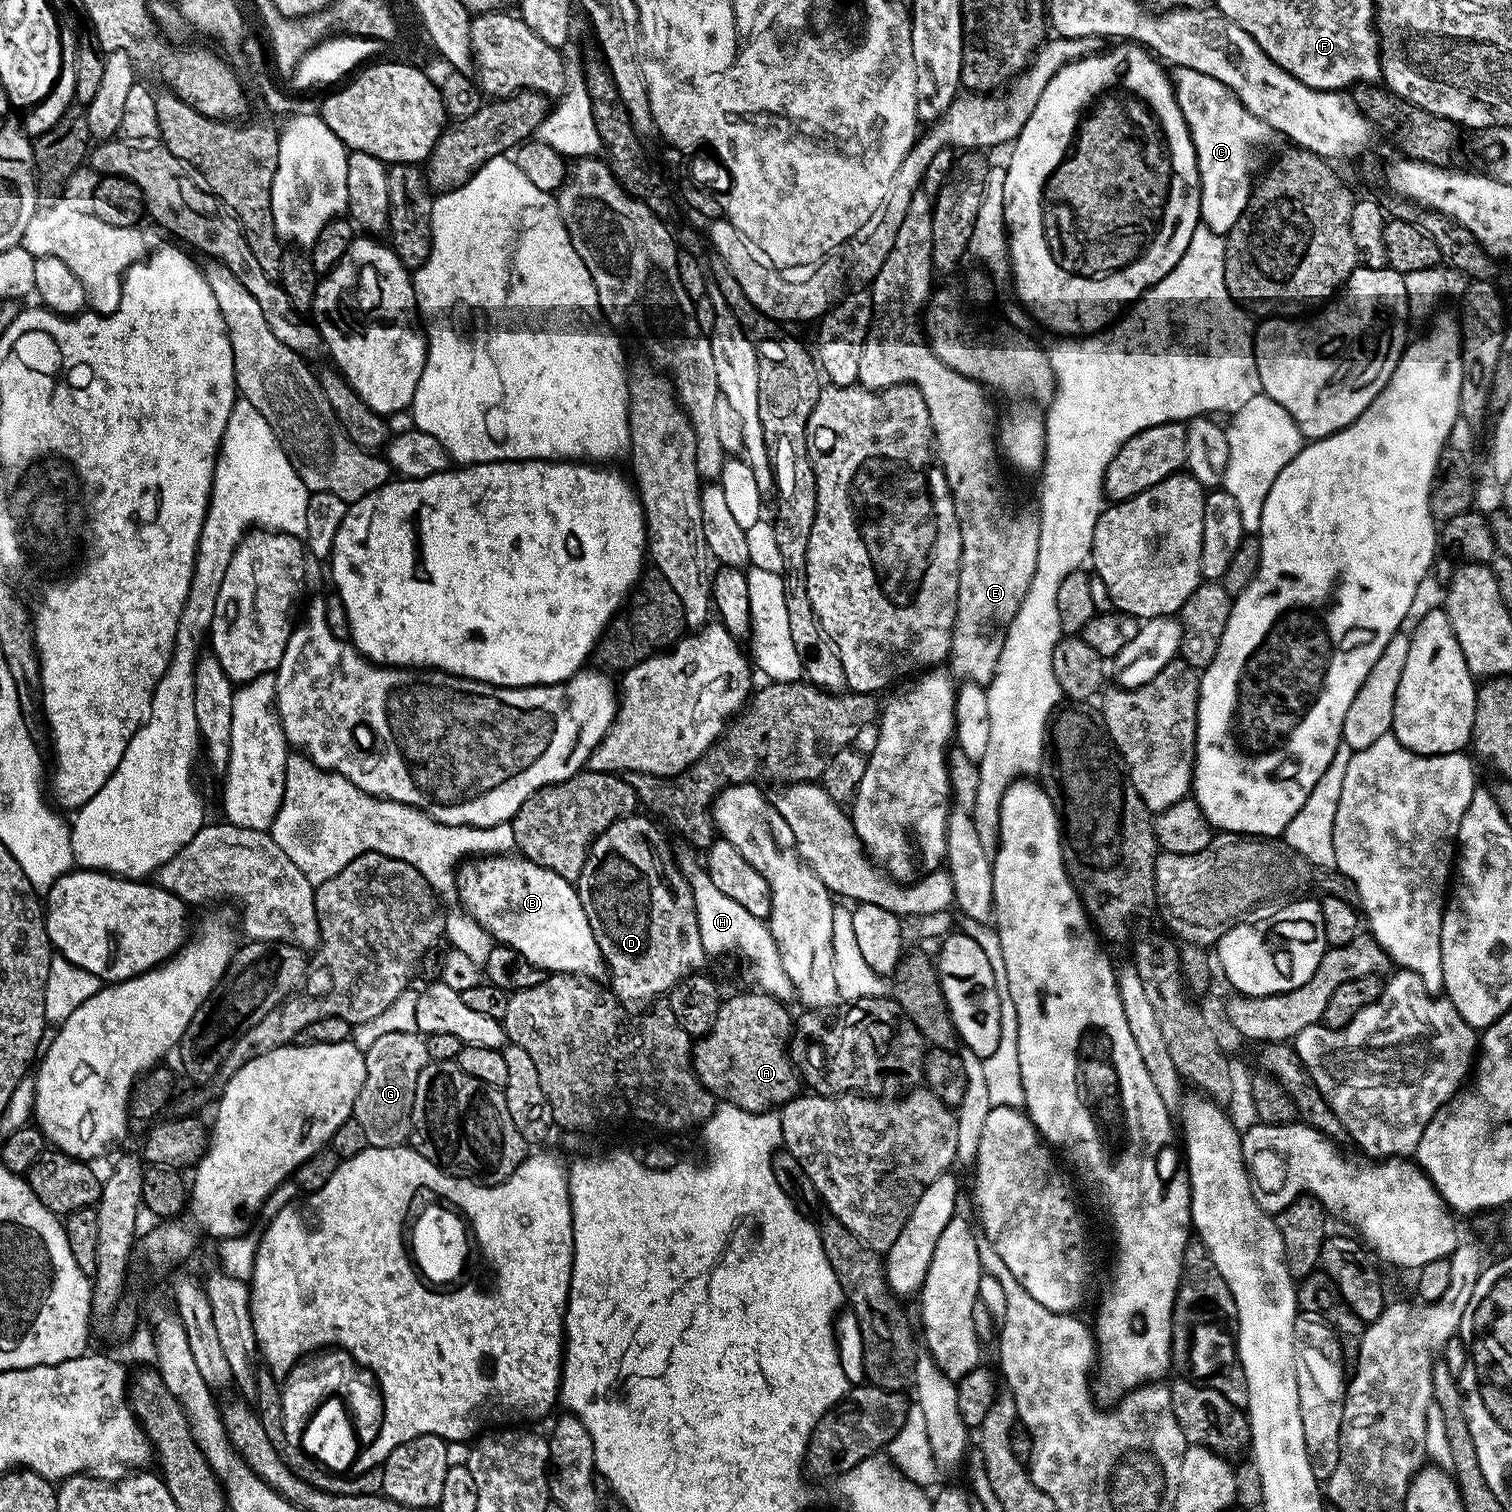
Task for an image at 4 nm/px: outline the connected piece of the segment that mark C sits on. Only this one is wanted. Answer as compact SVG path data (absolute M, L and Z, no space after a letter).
M1173 67L1170 72L1172 87L1176 89L1176 101L1182 110L1182 118L1186 118L1186 126L1190 130L1190 138L1194 142L1194 150L1198 158L1198 174L1200 175L1200 218L1203 227L1214 230L1214 234L1227 237L1228 231L1238 222L1238 218L1248 208L1248 200L1254 189L1252 171L1256 168L1256 152L1252 148L1260 148L1270 137L1270 129L1262 122L1218 78L1210 78L1210 74L1198 74L1198 70Z

